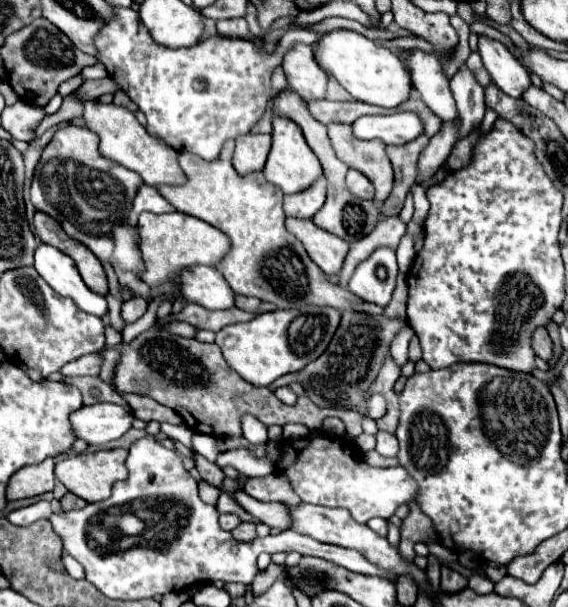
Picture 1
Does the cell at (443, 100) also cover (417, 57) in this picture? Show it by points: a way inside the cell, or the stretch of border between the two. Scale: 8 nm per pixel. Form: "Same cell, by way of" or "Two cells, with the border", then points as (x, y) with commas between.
Same cell, by way of (430, 82)

